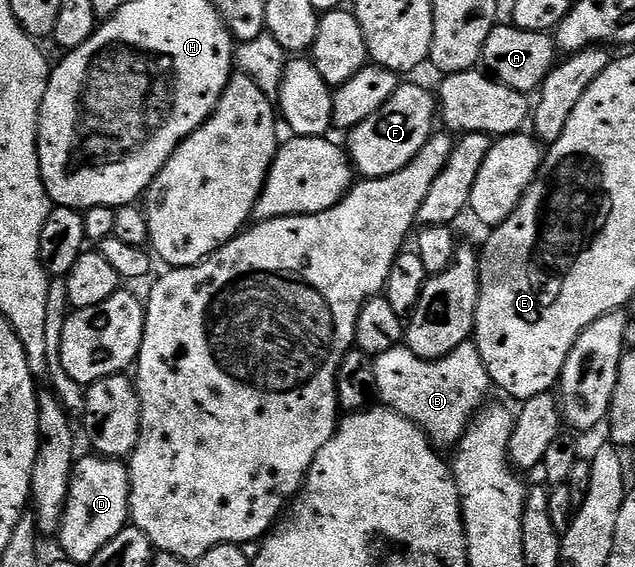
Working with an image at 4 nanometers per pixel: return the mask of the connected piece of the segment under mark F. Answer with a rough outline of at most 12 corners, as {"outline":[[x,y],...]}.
{"outline":[[400,83],[350,129],[354,171],[382,180],[413,163],[437,124],[436,93]]}

